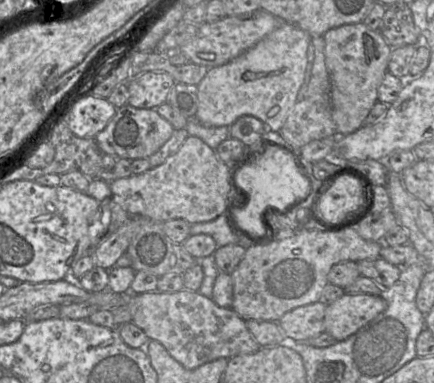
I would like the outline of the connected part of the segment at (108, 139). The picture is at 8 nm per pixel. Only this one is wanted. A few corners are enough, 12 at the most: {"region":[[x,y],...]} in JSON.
{"region":[[129,104],[95,140],[103,154],[147,158],[174,127],[156,109]]}

